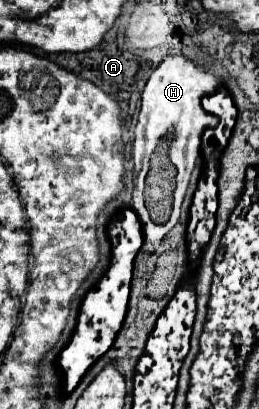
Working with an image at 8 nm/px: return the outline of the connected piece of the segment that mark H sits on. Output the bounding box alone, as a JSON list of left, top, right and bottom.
[133,54,219,252]

